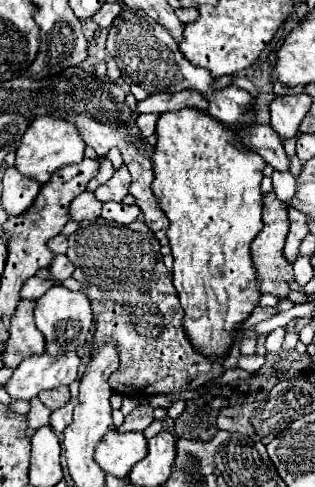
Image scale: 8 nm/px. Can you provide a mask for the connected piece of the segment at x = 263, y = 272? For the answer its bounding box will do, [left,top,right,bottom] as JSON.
[252,193,294,299]

